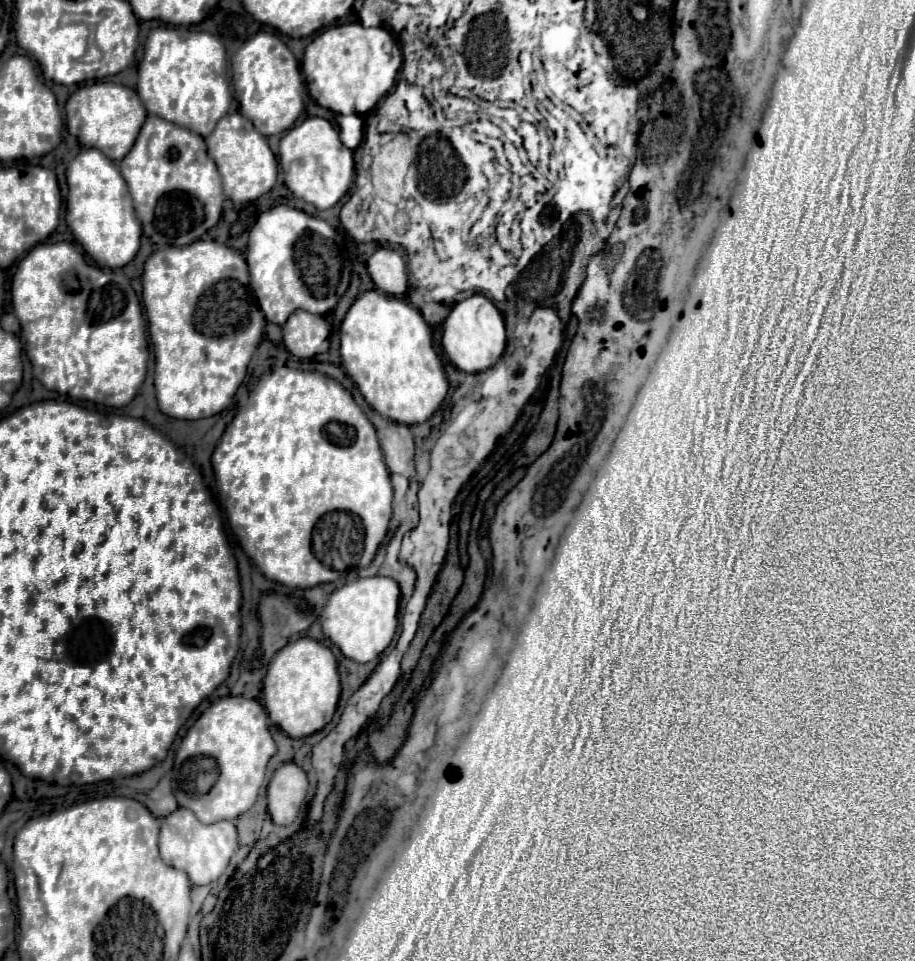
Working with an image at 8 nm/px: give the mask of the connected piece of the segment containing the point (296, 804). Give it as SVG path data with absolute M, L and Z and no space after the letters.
M294 762L282 764L268 784L268 812L276 826L290 826L308 790L306 772Z

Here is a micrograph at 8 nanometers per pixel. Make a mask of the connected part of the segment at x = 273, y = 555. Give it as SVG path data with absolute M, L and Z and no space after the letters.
M282 366L274 368L274 374L261 376L249 392L248 406L240 408L224 430L212 454L212 466L216 486L222 480L222 502L232 532L260 572L278 584L292 588L324 584L324 570L316 570L316 562L340 572L340 578L348 570L366 568L388 532L392 482L376 430L352 394L320 372Z

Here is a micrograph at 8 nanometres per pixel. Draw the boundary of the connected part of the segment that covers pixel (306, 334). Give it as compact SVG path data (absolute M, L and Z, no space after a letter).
M298 310L284 324L284 346L299 359L313 359L330 346L332 327L324 316Z

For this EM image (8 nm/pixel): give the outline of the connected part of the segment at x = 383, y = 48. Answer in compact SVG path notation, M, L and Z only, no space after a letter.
M358 22L342 24L320 32L308 46L302 58L310 96L324 108L336 114L370 112L380 98L396 82L396 72L402 66L402 52L394 36L384 28L364 28Z

